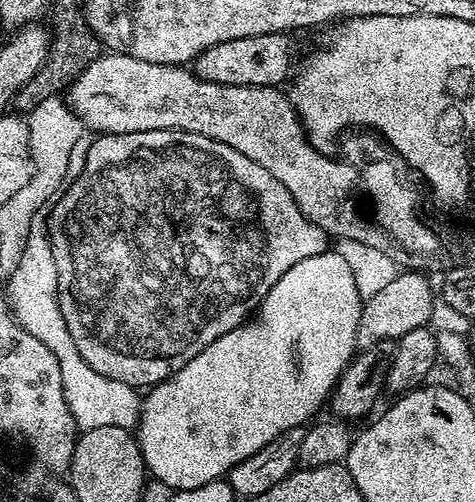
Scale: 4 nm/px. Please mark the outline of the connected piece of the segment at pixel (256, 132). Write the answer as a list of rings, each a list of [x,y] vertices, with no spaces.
[[[103,53],[73,82],[67,92],[67,102],[73,112],[81,118],[82,124],[90,132],[103,135],[119,133],[147,133],[151,129],[167,129],[168,131],[186,131],[199,133],[203,137],[211,137],[215,141],[223,141],[223,145],[231,145],[243,157],[251,157],[255,165],[263,165],[291,193],[291,197],[299,205],[299,209],[316,227],[323,229],[326,236],[334,240],[347,238],[369,245],[374,249],[387,251],[386,234],[372,218],[341,217],[345,213],[345,198],[348,197],[357,174],[340,158],[332,159],[332,154],[320,151],[311,143],[305,134],[301,118],[297,116],[297,108],[288,94],[276,87],[240,87],[239,85],[219,85],[215,81],[203,81],[192,70],[171,63],[152,63],[139,61],[139,57]]]

